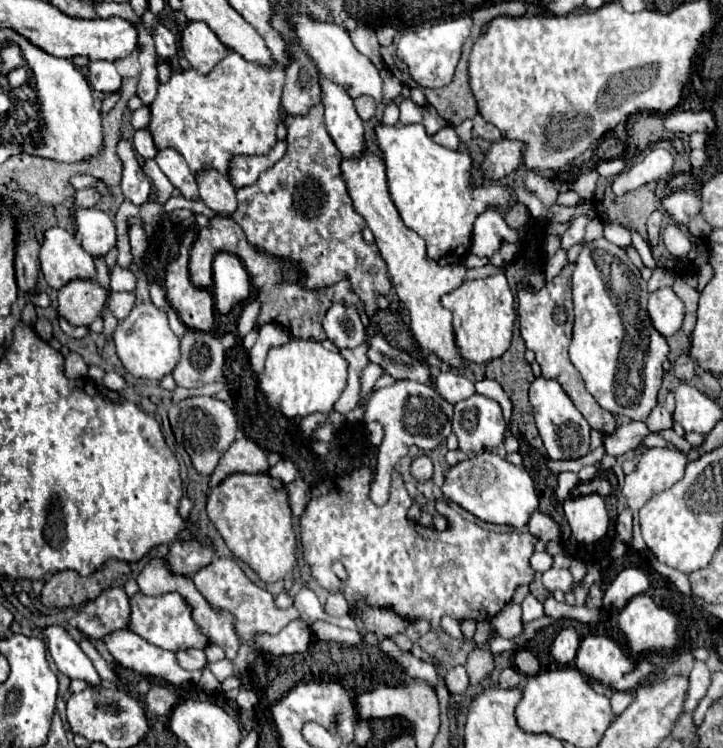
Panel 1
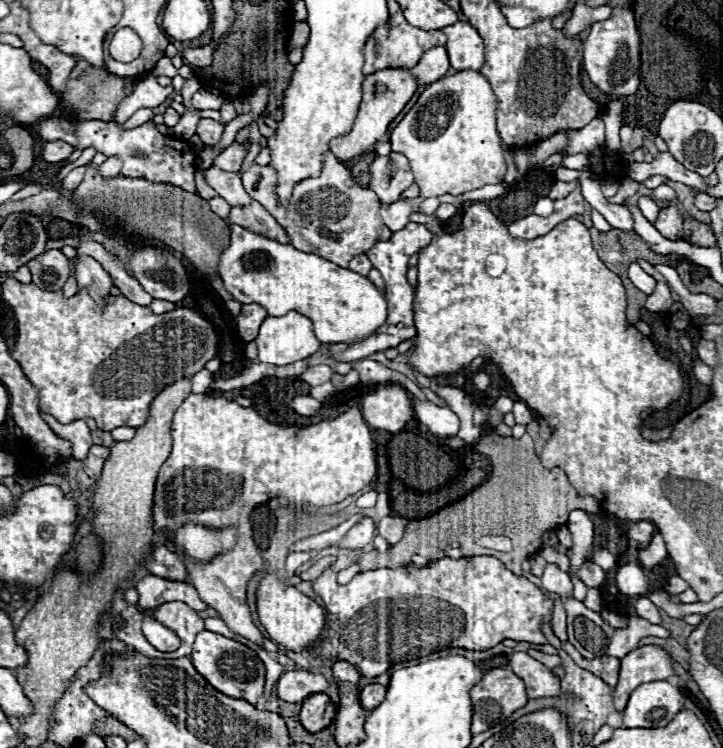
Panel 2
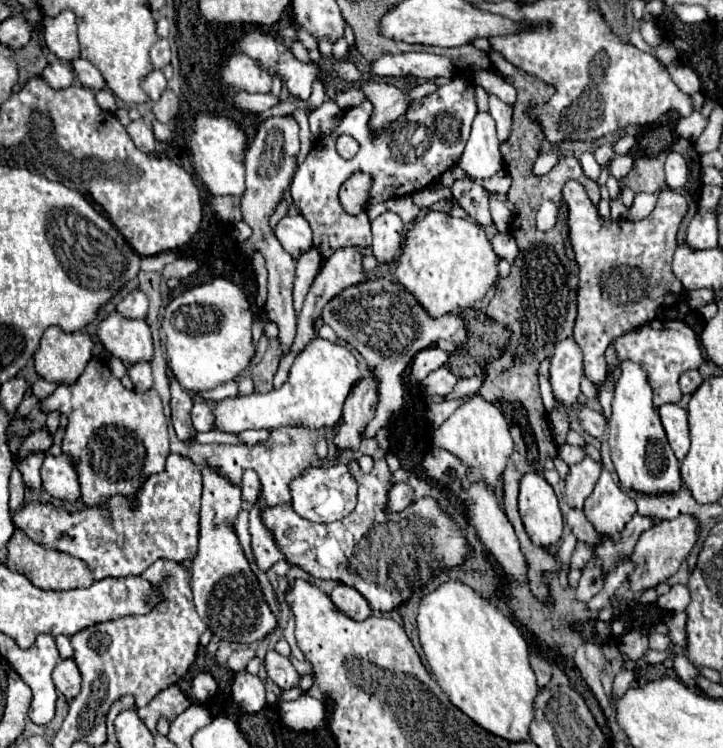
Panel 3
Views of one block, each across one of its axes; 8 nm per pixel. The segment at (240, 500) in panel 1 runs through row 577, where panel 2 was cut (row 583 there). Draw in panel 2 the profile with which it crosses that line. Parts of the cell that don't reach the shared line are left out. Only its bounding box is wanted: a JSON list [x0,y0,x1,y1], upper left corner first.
[256,572,326,652]

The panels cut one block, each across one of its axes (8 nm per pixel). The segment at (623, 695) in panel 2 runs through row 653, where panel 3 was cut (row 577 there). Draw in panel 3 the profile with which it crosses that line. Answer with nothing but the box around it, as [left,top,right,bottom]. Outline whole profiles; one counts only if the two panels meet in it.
[630,514,700,592]

